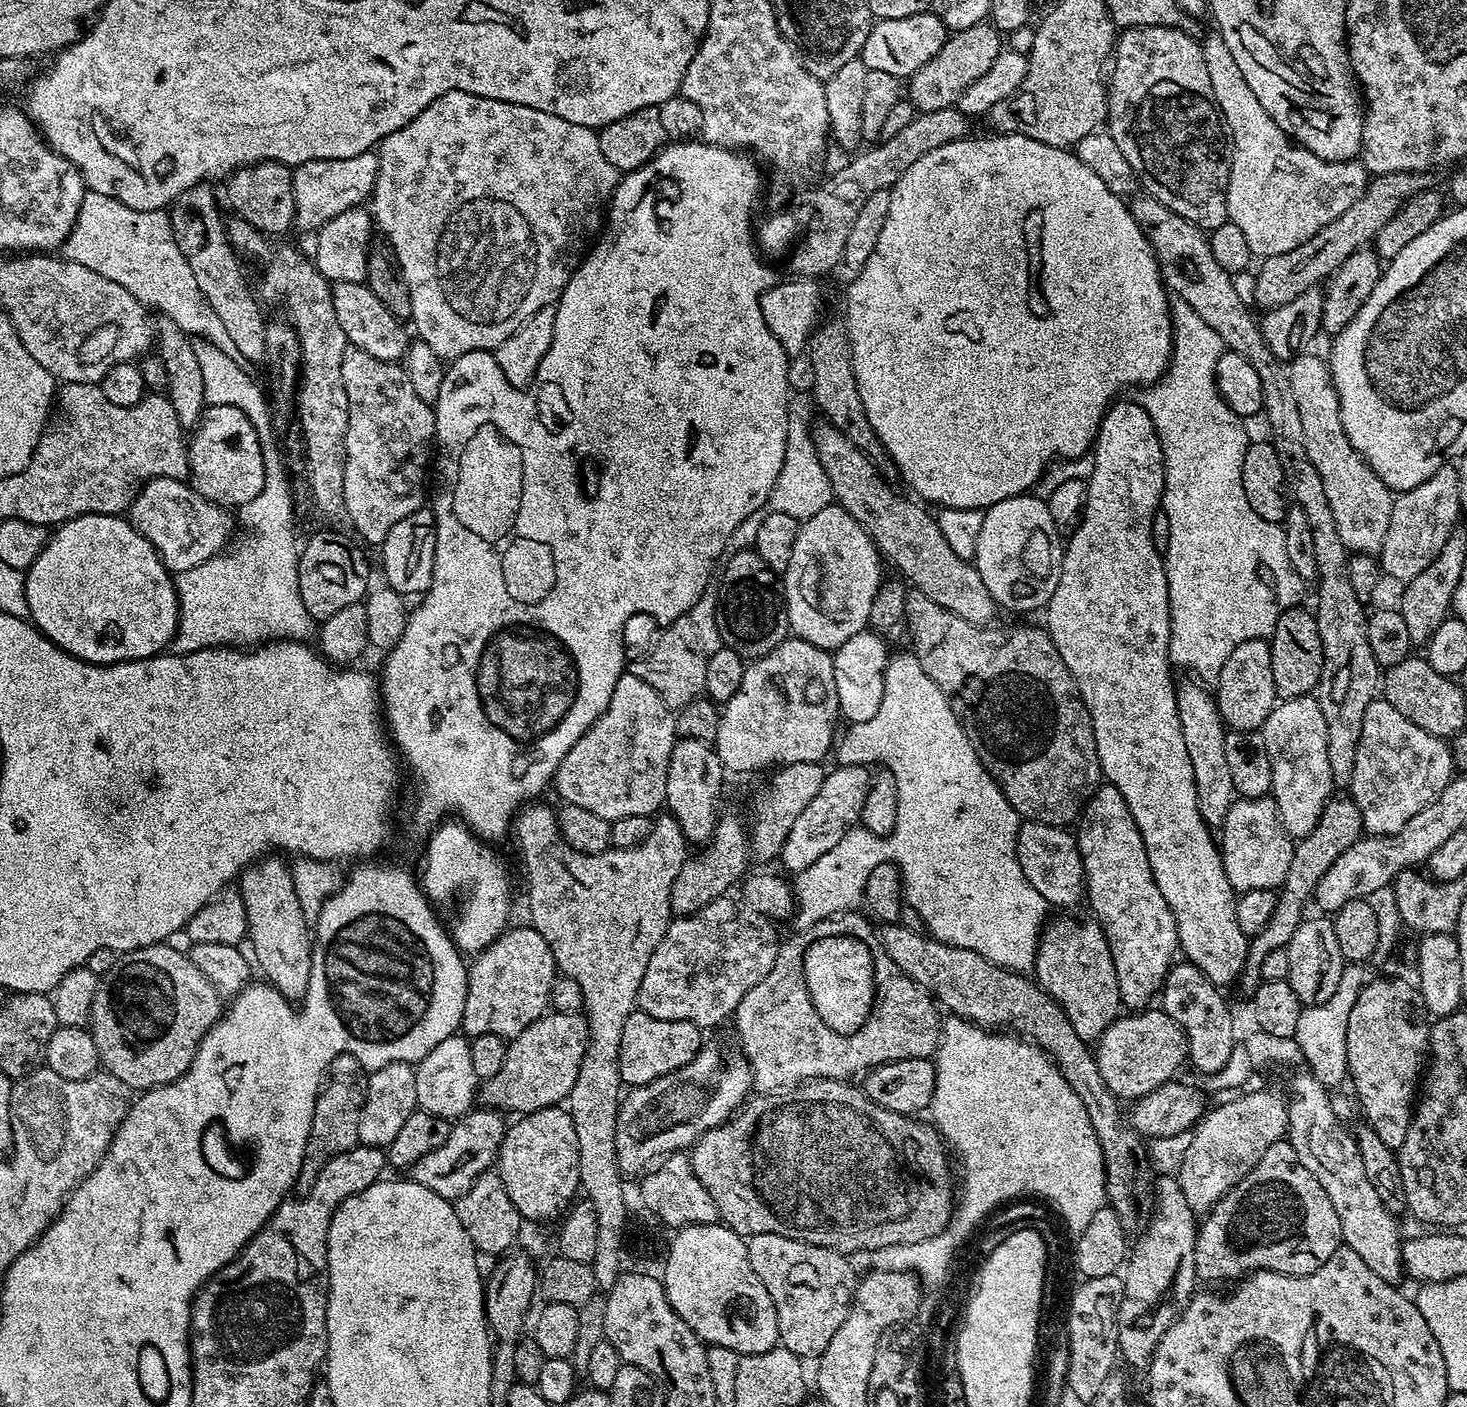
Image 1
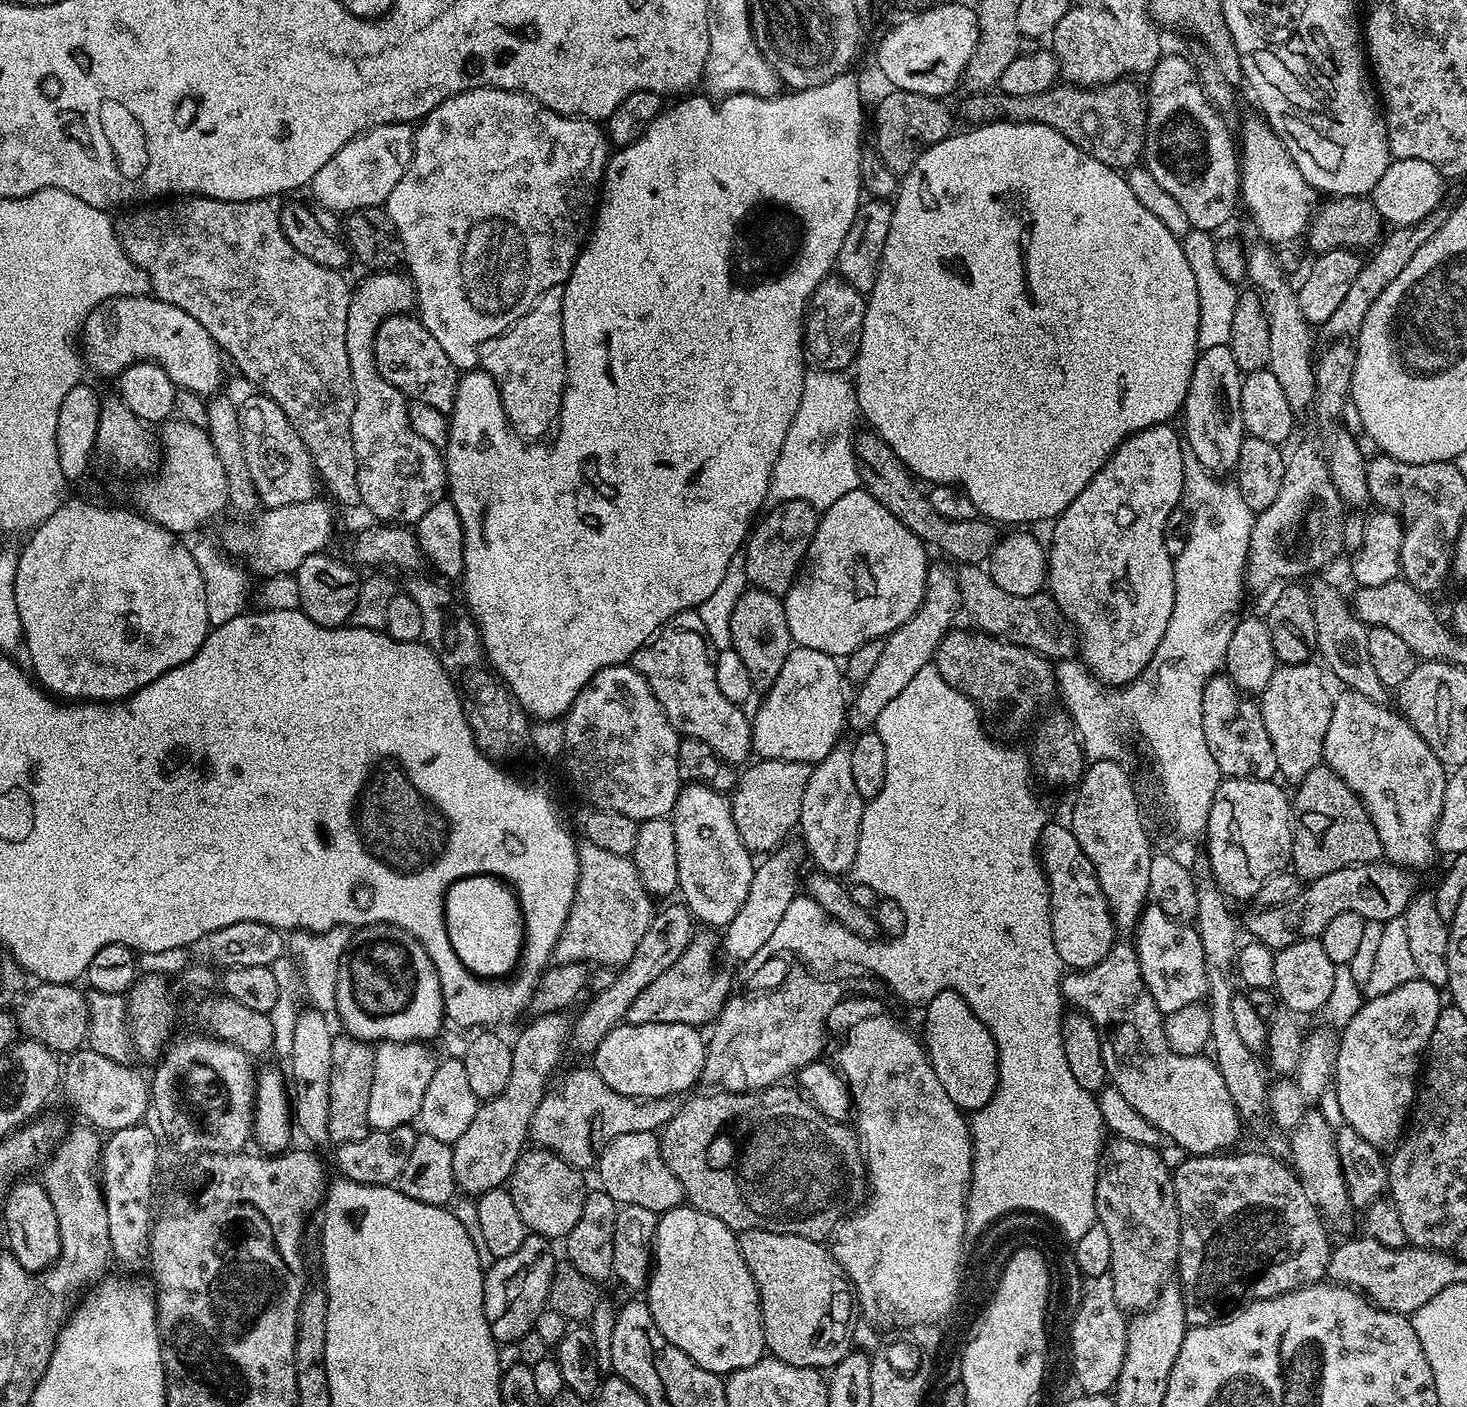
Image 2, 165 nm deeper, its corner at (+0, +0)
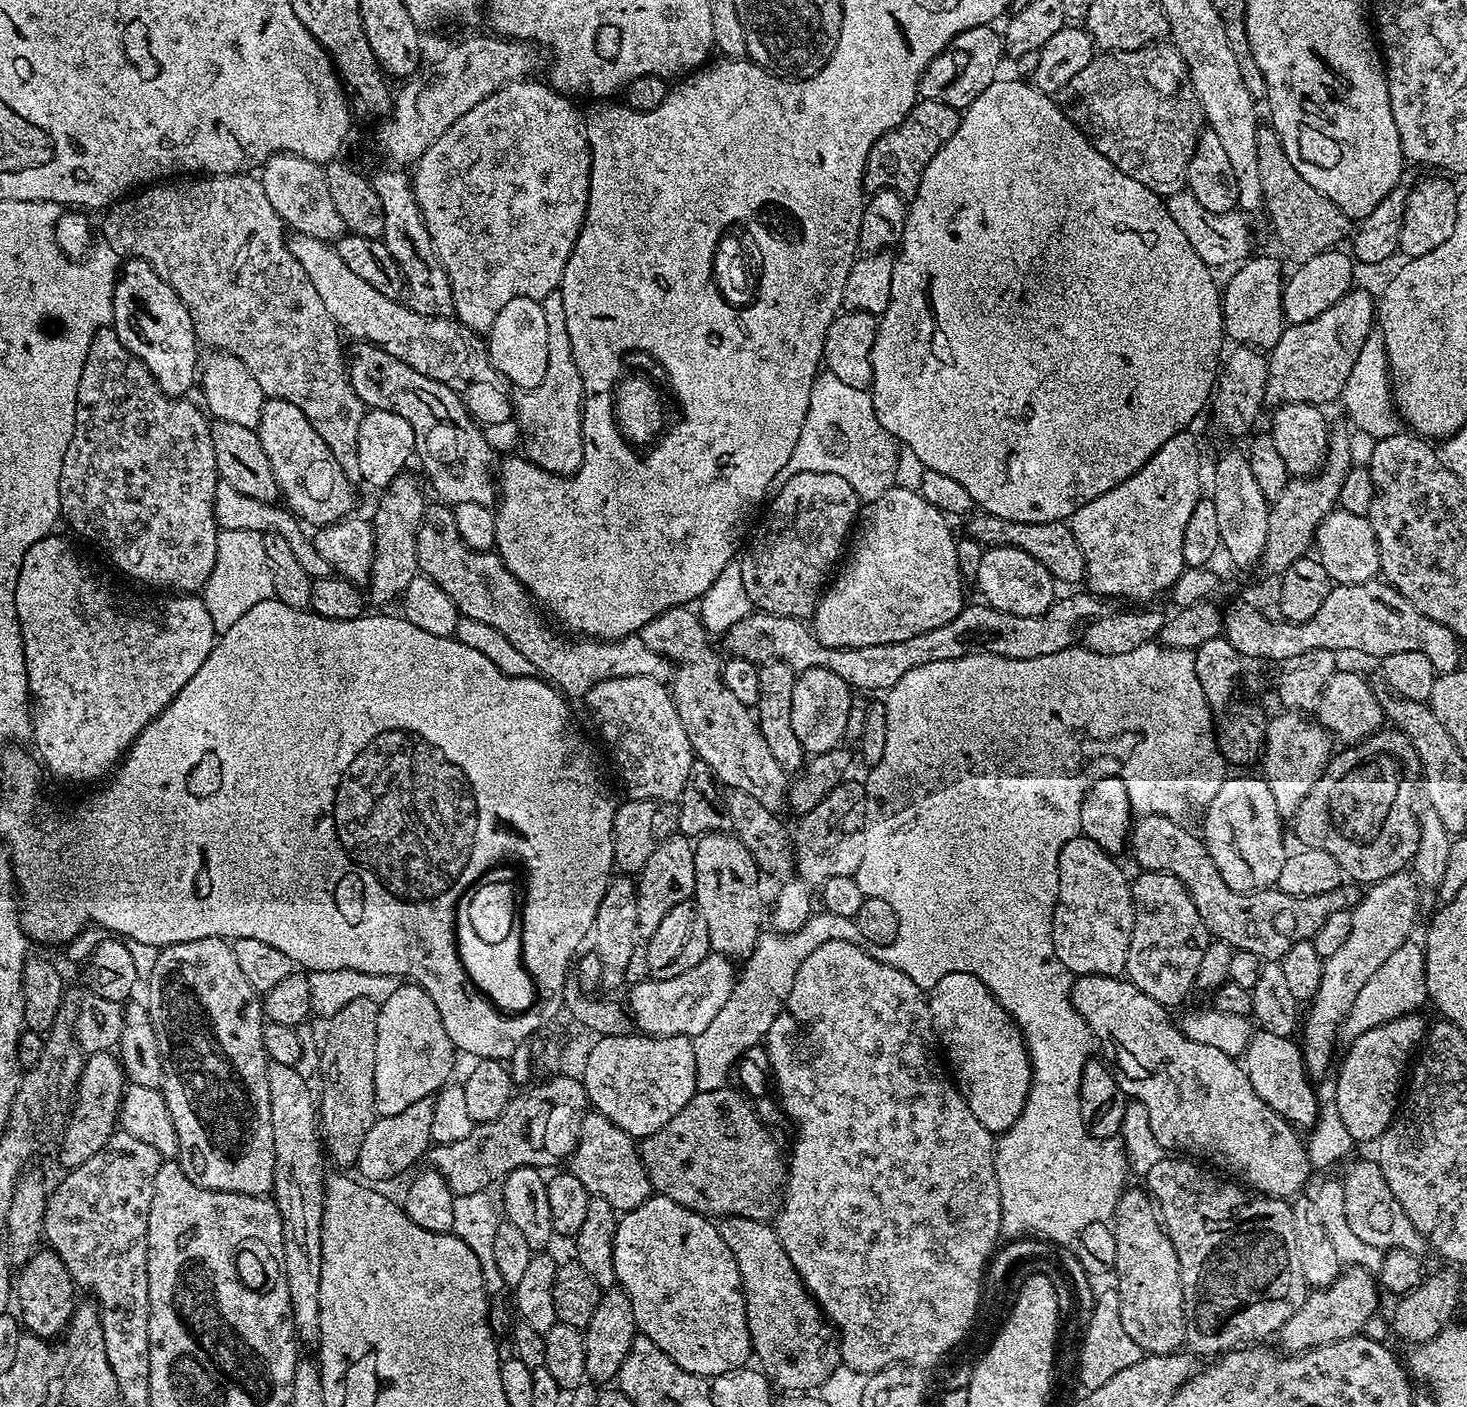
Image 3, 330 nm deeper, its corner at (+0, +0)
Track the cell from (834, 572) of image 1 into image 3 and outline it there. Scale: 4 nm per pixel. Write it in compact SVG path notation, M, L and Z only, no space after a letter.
M894 486L882 494L882 498L867 501L858 513L854 531L850 536L850 543L846 548L846 555L839 565L838 571L831 577L830 583L825 587L820 601L816 604L816 613L810 617L810 627L815 632L818 642L827 648L857 648L858 646L882 646L882 642L903 642L905 638L914 638L914 634L926 634L926 630L935 630L937 626L946 626L954 617L966 607L964 600L965 573L958 566L958 552L956 550L957 537L952 536L949 517L940 512L930 502L920 497L919 491Z

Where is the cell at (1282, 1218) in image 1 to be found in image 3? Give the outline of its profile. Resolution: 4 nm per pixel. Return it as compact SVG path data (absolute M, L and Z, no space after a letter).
M1165 1158L1157 1162L1148 1172L1146 1188L1160 1213L1160 1222L1174 1246L1174 1254L1178 1254L1187 1347L1201 1357L1216 1358L1267 1341L1264 1340L1267 1336L1275 1337L1284 1323L1294 1318L1310 1291L1298 1258L1291 1203L1284 1198L1253 1194L1188 1158Z

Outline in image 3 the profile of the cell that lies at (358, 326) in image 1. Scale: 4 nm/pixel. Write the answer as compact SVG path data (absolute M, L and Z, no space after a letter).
M356 342L346 352L348 381L365 409L393 411L413 427L415 455L428 475L427 487L436 491L435 499L449 506L462 502L491 505L494 500L494 460L482 428L465 408L454 390L418 374L406 362L386 354L377 344Z

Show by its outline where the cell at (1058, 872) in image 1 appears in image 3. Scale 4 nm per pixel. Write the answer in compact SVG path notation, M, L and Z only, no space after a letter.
M1083 834L1070 838L1066 846L1062 846L1062 854L1058 854L1058 898L1056 909L1052 915L1052 941L1054 942L1054 954L1058 954L1058 962L1066 966L1066 970L1077 976L1118 976L1125 975L1126 954L1130 950L1130 934L1134 934L1134 902L1132 901L1132 885L1129 877L1124 877L1124 872L1115 864L1113 853L1102 850L1098 842L1094 842L1089 836Z

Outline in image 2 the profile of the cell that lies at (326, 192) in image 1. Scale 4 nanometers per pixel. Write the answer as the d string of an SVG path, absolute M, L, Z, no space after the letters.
M383 124L371 128L368 132L361 132L318 174L314 174L310 191L316 195L316 200L323 209L337 214L356 212L359 208L379 208L387 205L390 190L398 186L398 178L412 161L412 146L414 143L414 128L412 124Z

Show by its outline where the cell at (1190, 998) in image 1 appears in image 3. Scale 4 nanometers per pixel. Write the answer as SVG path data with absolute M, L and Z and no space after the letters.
M1146 871L1139 875L1131 881L1136 913L1124 970L1127 979L1138 986L1142 994L1150 994L1154 1002L1165 1006L1180 1004L1188 995L1193 995L1202 950L1206 950L1210 937L1186 886L1182 886L1176 876Z

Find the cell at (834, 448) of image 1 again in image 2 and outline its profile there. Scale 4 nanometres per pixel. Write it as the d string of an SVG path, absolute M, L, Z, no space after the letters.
M975 564L959 565L956 581L960 587L960 603L965 613L972 615L977 629L1010 644L1029 648L1053 662L1071 660L1078 652L1078 633L1066 614L1047 591L1034 594L1006 594L988 573L987 567Z

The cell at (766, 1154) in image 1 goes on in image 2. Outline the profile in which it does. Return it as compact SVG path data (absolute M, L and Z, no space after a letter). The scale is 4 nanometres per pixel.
M773 1086L761 1088L759 1091L727 1092L723 1090L708 1090L705 1096L696 1096L688 1100L668 1120L664 1133L659 1133L660 1157L670 1166L670 1174L678 1178L682 1186L687 1203L691 1207L702 1210L718 1222L722 1222L733 1232L739 1234L746 1230L770 1230L774 1234L794 1234L798 1238L827 1241L835 1232L837 1224L845 1219L853 1210L865 1203L866 1193L869 1191L866 1175L866 1157L862 1145L853 1129L847 1123L832 1120L824 1115L819 1108L812 1105L811 1100L795 1087Z

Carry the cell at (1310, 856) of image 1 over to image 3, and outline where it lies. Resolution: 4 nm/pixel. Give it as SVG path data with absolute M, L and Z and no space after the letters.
M1391 726L1340 751L1328 761L1310 794L1306 794L1297 806L1294 813L1296 836L1305 848L1326 850L1349 881L1371 886L1382 878L1390 878L1390 874L1405 871L1415 861L1420 845L1420 822L1418 808L1415 808L1418 785L1422 780L1420 759L1414 746L1410 746L1410 738Z

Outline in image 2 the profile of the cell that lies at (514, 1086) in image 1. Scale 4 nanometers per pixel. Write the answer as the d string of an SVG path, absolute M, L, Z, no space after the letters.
M677 902L669 908L664 908L653 915L650 922L650 930L642 934L642 942L638 942L638 950L634 950L634 958L626 962L619 969L619 976L608 990L591 997L592 1001L584 1008L584 1013L580 1017L575 1017L572 1026L571 1043L576 1043L576 1048L580 1052L595 1053L596 1048L606 1038L606 1034L612 1028L622 1023L627 1014L627 1010L634 1006L634 1000L638 994L642 993L656 978L661 977L678 958L682 957L689 942L694 935L694 917L683 903Z

